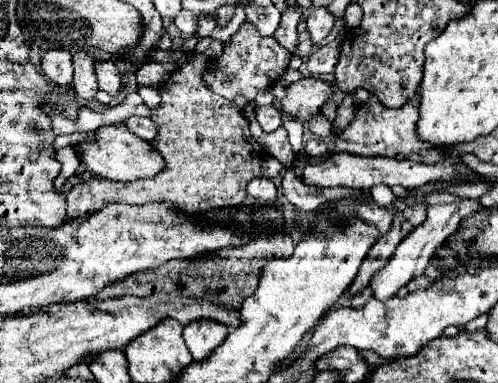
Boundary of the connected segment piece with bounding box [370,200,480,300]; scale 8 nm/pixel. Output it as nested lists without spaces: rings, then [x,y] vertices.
[[[462,200],[462,202],[454,202],[454,204],[428,206],[428,210],[426,210],[426,220],[424,220],[420,226],[416,226],[416,228],[400,242],[400,246],[396,248],[396,252],[392,254],[392,258],[388,260],[388,264],[386,264],[380,272],[376,272],[376,274],[372,276],[370,288],[372,288],[374,298],[376,298],[376,300],[388,300],[388,298],[396,296],[396,292],[398,292],[400,288],[404,288],[412,278],[422,276],[424,270],[426,270],[426,266],[428,266],[428,260],[430,260],[432,254],[434,254],[434,250],[436,250],[442,242],[446,242],[448,236],[452,236],[452,234],[458,230],[462,218],[468,218],[468,216],[470,216],[472,212],[476,212],[478,208],[480,208],[480,202],[478,202],[478,200]]]

